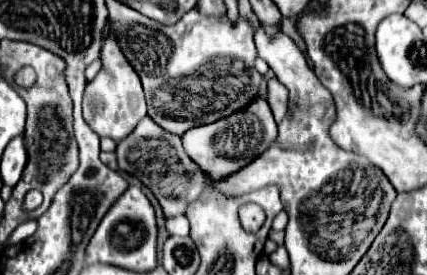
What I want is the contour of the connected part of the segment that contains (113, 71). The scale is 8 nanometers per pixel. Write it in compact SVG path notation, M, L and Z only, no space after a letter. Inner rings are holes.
M107 34L103 42L101 62L103 62L103 68L85 86L83 118L99 136L109 136L115 142L119 142L125 136L129 136L131 130L139 124L139 120L147 114L145 95L137 72L133 70L129 60L121 54L121 46L117 38L113 38L113 34Z

